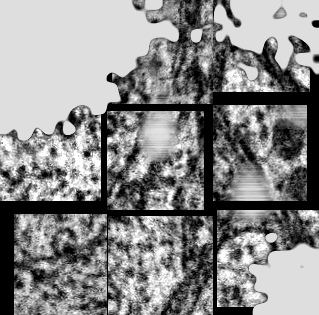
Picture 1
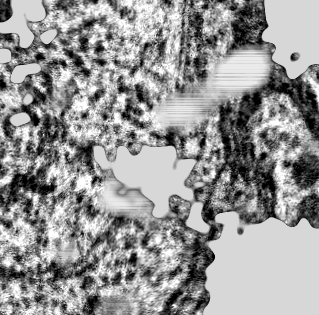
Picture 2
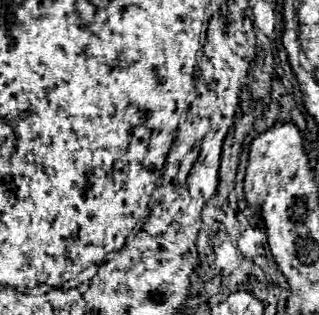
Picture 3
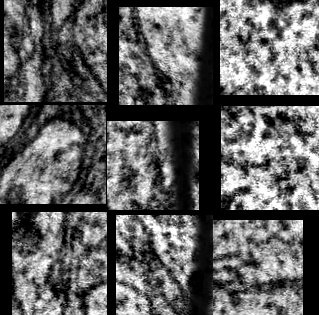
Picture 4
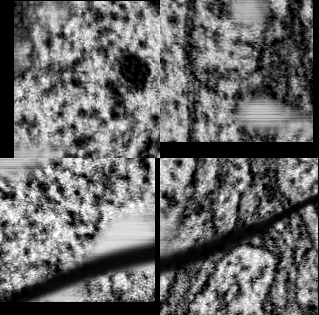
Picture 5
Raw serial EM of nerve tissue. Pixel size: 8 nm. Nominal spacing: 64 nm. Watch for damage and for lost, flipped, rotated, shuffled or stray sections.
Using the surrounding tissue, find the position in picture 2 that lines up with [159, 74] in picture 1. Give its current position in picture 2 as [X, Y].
[164, 86]

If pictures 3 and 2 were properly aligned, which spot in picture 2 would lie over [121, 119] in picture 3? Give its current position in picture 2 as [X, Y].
[123, 96]

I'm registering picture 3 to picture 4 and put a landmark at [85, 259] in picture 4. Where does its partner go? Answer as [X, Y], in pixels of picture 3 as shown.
[258, 270]

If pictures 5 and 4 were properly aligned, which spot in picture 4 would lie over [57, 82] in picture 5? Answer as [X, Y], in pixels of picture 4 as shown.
[254, 42]

